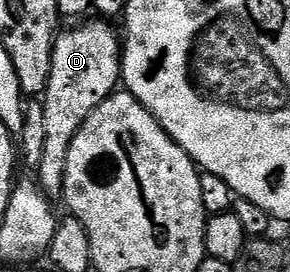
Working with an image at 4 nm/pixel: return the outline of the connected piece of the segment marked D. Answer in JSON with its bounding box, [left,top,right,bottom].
[38,21,122,197]

